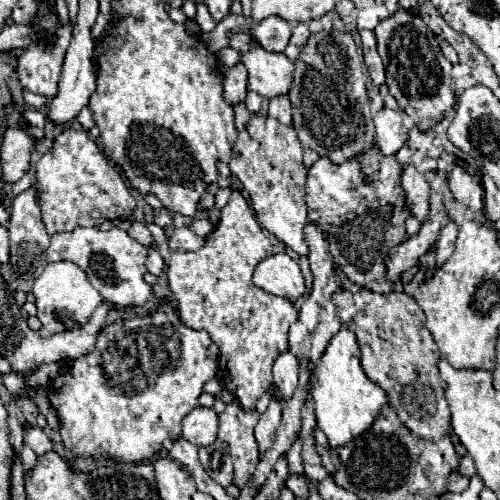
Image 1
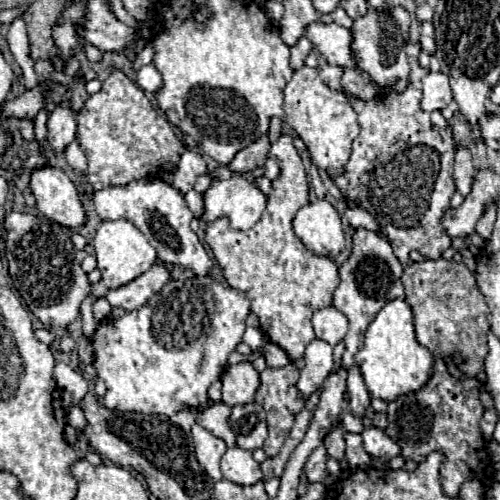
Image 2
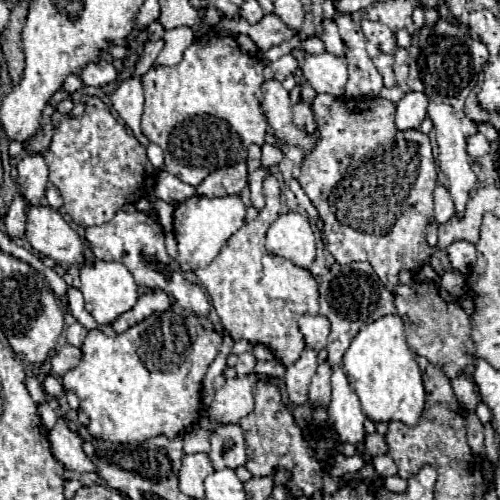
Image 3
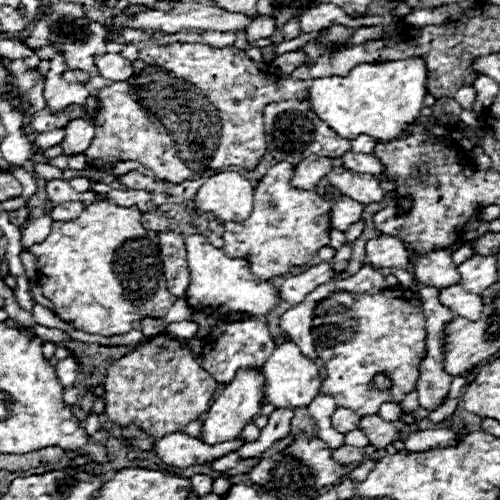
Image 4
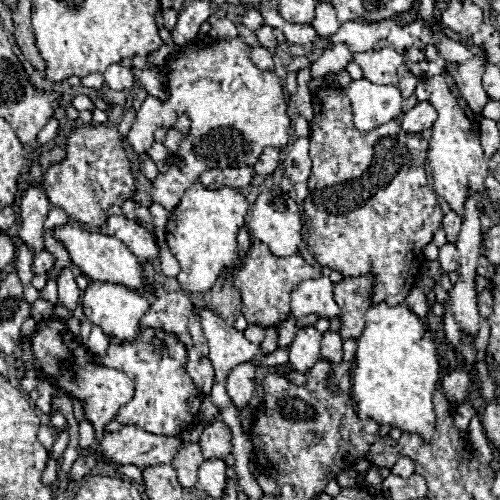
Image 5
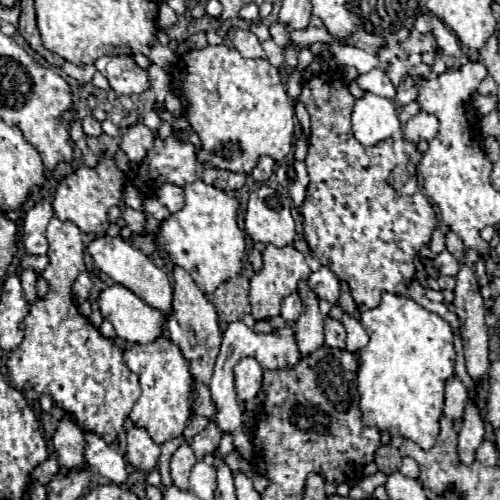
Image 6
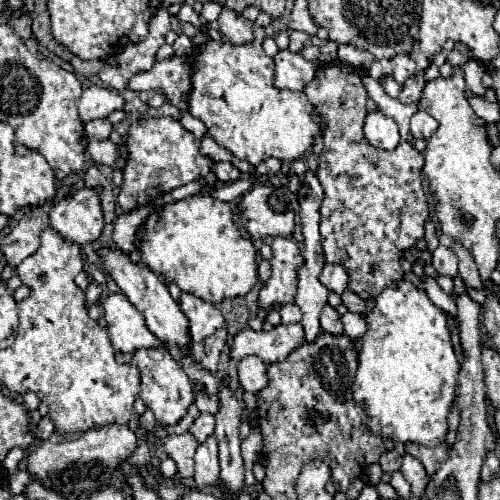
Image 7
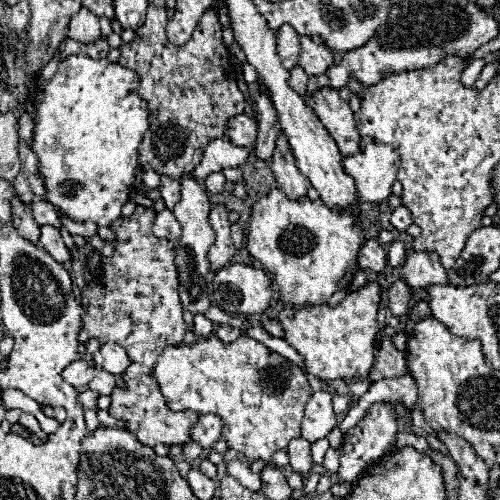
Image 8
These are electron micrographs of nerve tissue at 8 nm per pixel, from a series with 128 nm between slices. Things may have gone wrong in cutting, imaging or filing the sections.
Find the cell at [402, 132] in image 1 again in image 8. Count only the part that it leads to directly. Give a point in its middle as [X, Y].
[79, 372]

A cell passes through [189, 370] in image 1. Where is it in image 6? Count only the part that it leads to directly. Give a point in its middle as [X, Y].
[167, 395]

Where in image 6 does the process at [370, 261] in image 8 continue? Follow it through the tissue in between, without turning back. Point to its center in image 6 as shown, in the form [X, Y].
[136, 220]

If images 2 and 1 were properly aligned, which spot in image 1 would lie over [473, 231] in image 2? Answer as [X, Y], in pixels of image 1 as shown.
[427, 270]

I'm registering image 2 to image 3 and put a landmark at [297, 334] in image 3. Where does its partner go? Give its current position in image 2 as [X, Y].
[315, 313]

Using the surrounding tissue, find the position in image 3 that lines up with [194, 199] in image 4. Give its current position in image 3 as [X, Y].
[284, 199]

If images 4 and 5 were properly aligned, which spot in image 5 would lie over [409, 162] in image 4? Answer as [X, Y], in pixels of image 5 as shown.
[328, 413]

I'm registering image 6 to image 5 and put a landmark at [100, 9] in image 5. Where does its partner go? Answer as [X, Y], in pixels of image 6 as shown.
[96, 9]

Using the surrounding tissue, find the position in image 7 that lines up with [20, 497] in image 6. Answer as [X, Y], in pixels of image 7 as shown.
[17, 493]

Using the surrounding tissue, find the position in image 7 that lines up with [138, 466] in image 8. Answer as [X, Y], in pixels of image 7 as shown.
[363, 33]

